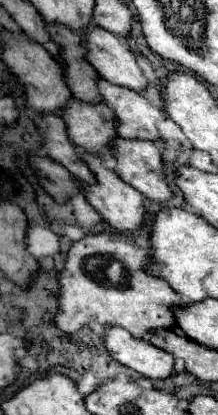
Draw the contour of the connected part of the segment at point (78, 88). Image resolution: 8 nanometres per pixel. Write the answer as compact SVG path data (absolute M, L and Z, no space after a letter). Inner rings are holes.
M48 23L48 33L62 47L62 57L66 61L66 65L62 63L62 69L72 95L86 103L102 103L104 99L98 91L100 73L88 63L88 49L84 47L82 37L56 23Z

